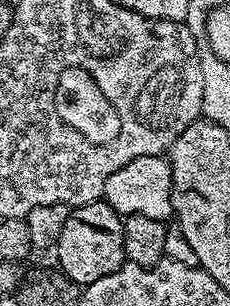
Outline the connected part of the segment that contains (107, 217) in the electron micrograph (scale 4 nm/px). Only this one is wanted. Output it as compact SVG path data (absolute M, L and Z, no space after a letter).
M104 200L72 207L55 247L56 265L61 273L82 288L95 284L95 280L103 280L103 276L111 276L127 261L123 248L124 227L122 215Z

